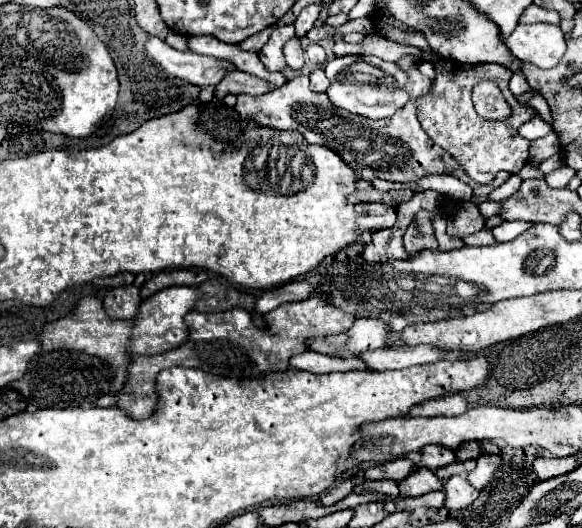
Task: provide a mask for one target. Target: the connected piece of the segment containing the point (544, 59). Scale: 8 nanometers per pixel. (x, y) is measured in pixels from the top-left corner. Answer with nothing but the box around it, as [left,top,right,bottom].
[504,23,566,69]

